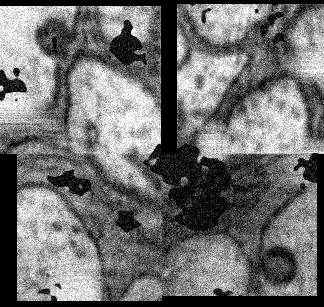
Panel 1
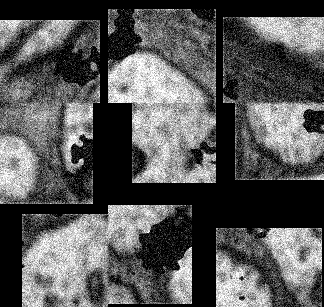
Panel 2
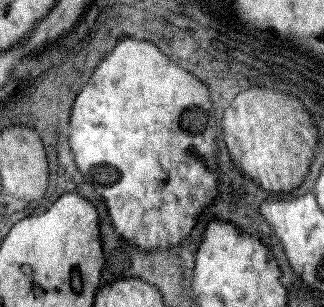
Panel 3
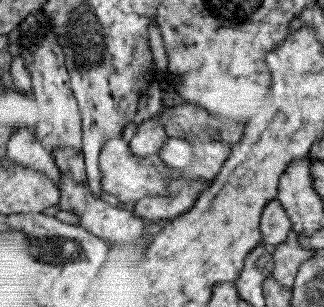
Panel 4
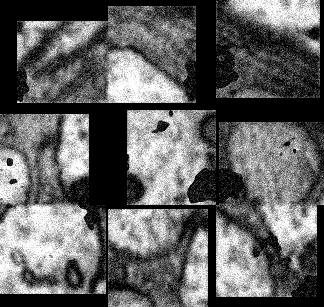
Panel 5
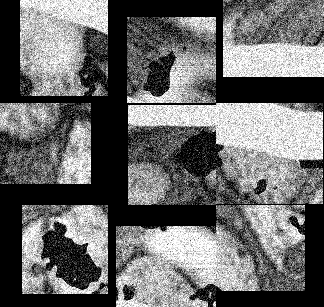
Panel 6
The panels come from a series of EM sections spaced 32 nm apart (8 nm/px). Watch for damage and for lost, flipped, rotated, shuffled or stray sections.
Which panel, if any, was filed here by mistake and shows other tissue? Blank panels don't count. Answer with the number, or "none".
4

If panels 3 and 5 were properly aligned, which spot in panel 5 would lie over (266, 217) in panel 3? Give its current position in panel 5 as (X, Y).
(255, 207)

